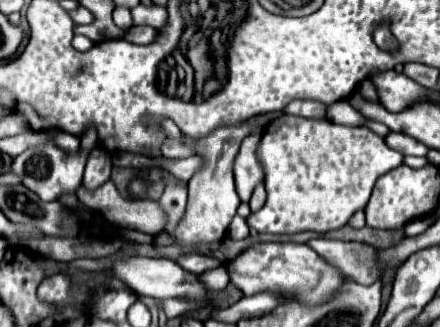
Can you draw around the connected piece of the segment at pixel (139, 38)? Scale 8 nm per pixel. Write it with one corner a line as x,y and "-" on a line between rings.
131,27
125,31
125,41
135,45
147,45
155,39
157,31
153,27

